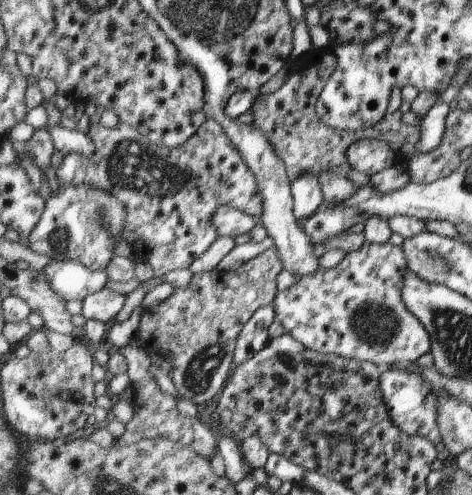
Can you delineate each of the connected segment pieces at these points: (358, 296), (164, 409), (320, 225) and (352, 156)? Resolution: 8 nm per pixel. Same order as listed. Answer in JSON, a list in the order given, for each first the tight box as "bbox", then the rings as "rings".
[{"bbox":[272,241,430,369],"rings":[[[364,241],[361,248],[347,252],[334,267],[319,268],[314,274],[297,279],[289,288],[276,291],[272,300],[273,322],[279,322],[284,333],[308,351],[355,358],[380,369],[403,369],[430,348],[423,325],[401,300],[401,270],[405,269],[399,246],[388,241],[383,244]]]},{"bbox":[116,340,216,461],"rings":[[[131,340],[125,346],[121,346],[119,352],[123,355],[123,358],[128,360],[126,373],[130,382],[135,386],[135,394],[132,396],[131,402],[133,418],[127,424],[124,424],[123,434],[116,440],[116,444],[127,446],[141,439],[169,439],[191,447],[193,452],[197,452],[201,458],[207,458],[210,461],[216,448],[213,434],[197,417],[181,415],[175,409],[176,400],[159,390],[153,377],[146,369],[145,362],[149,359],[149,356],[143,351],[142,347]]]},{"bbox":[302,207,363,244],"rings":[[[330,207],[319,208],[309,218],[306,218],[302,229],[310,241],[321,244],[329,236],[347,232],[359,220],[363,220],[363,218],[357,208],[345,207],[339,208],[339,210],[331,210]]]},{"bbox":[345,138,394,176],"rings":[[[377,138],[359,139],[345,150],[350,168],[371,176],[393,164],[394,151],[387,142]]]}]

